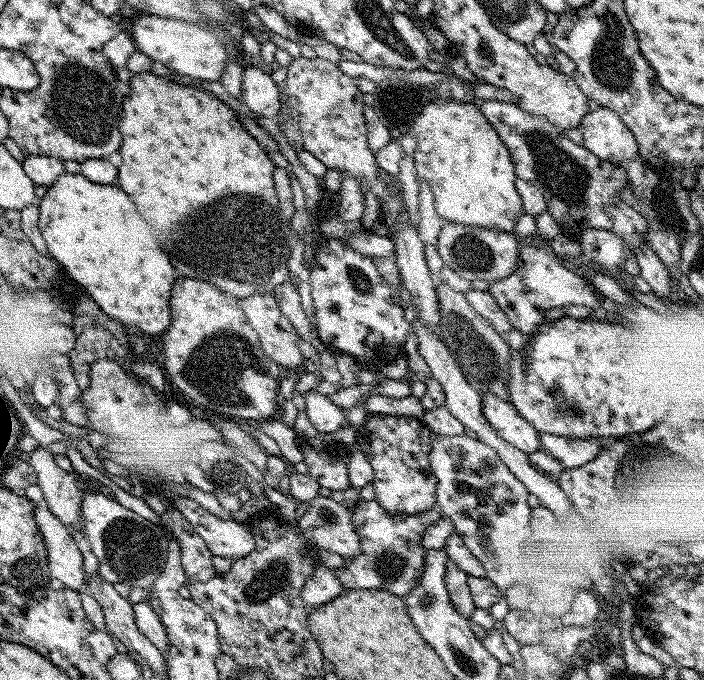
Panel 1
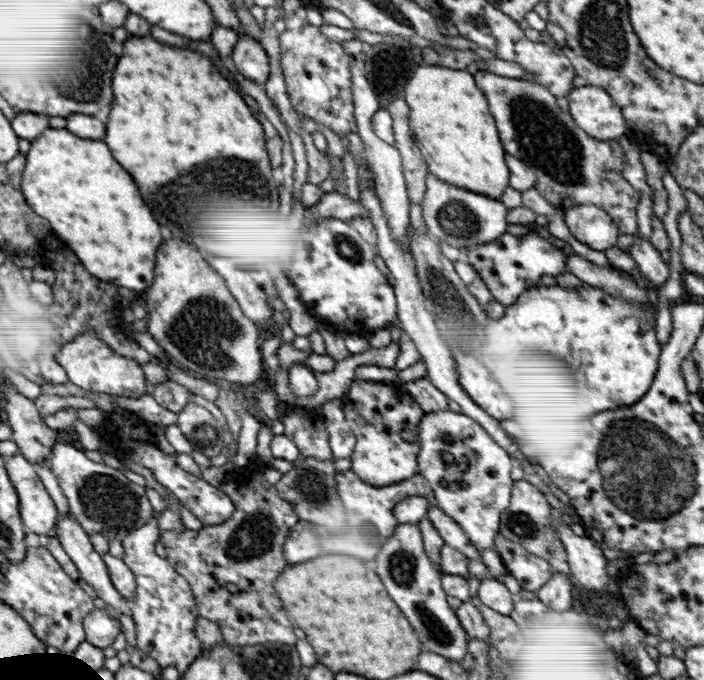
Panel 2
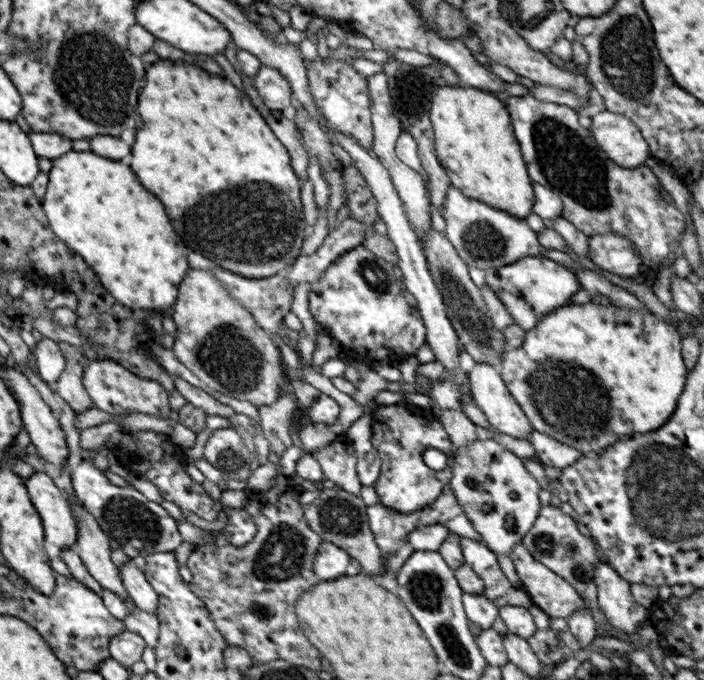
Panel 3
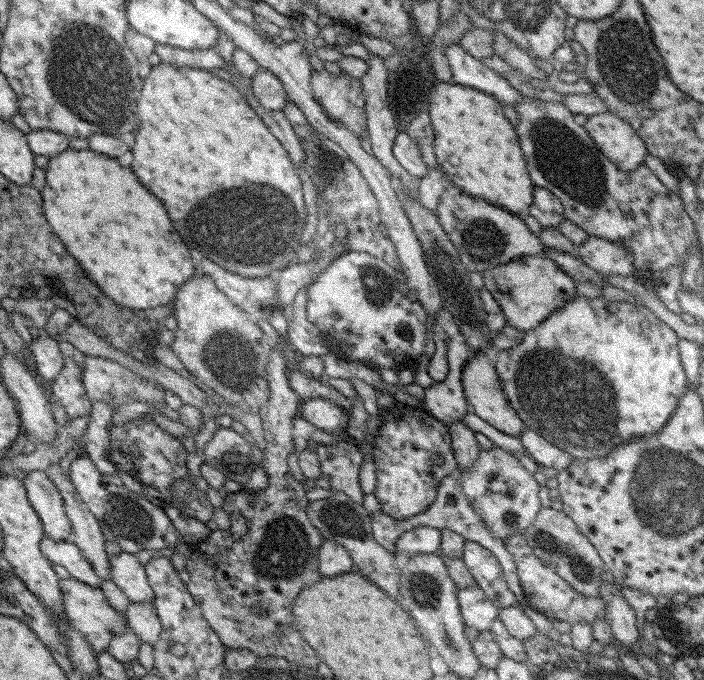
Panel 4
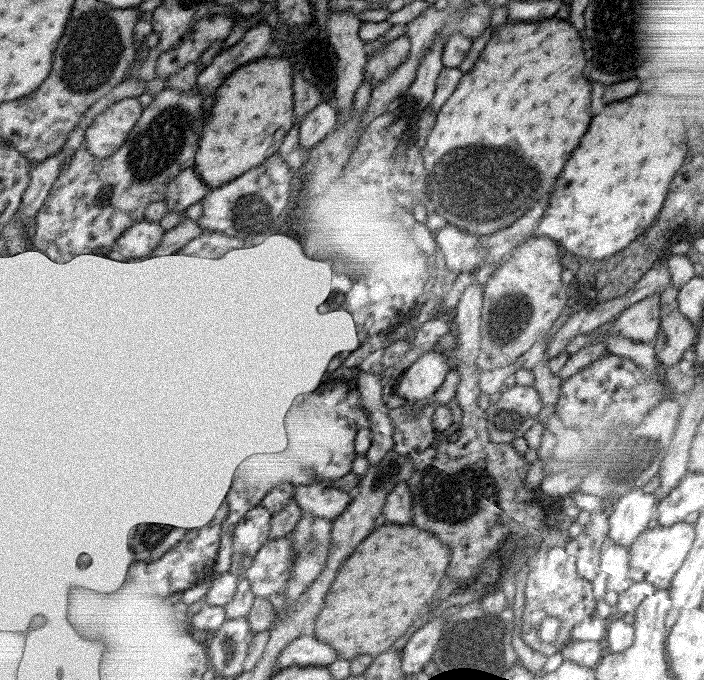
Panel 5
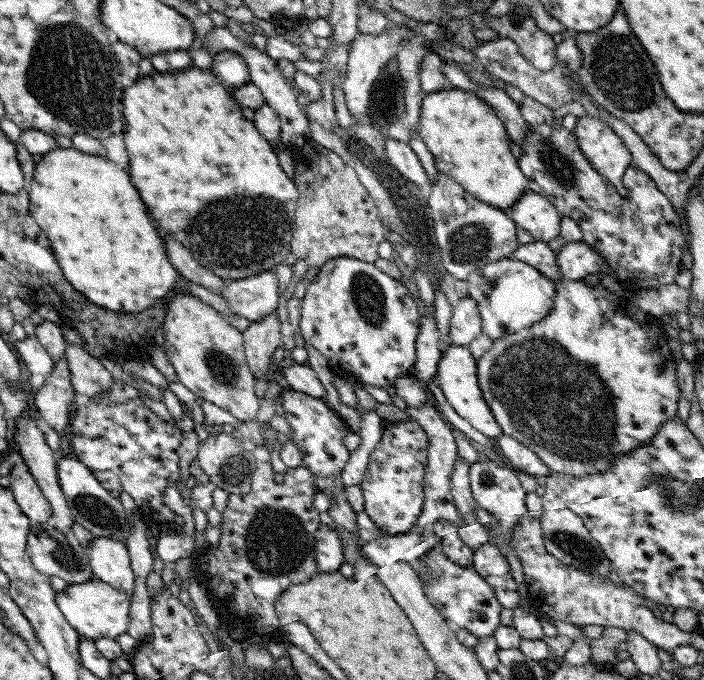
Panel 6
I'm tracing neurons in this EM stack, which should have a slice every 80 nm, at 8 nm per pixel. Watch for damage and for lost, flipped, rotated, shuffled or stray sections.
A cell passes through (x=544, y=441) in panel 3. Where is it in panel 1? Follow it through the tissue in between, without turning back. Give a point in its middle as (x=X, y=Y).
(x=573, y=453)

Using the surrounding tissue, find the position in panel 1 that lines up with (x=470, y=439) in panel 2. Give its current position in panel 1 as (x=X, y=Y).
(x=490, y=469)

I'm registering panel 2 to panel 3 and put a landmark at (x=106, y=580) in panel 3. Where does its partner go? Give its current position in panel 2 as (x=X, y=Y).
(x=81, y=558)

